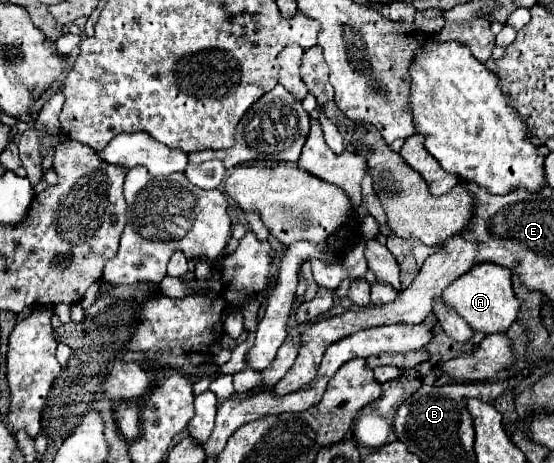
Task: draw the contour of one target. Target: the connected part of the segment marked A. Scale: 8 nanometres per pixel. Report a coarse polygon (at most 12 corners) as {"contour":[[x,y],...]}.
{"contour":[[479,263],[443,303],[473,331],[505,333],[519,301],[511,271]]}

